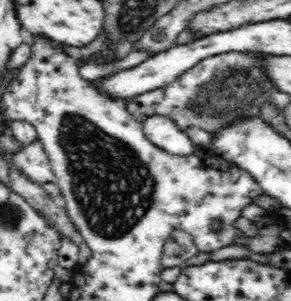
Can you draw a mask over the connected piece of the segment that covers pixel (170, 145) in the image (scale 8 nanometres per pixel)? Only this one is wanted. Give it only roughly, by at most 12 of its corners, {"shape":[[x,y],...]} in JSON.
{"shape":[[163,115],[142,122],[153,145],[171,155],[191,155],[186,132]]}

